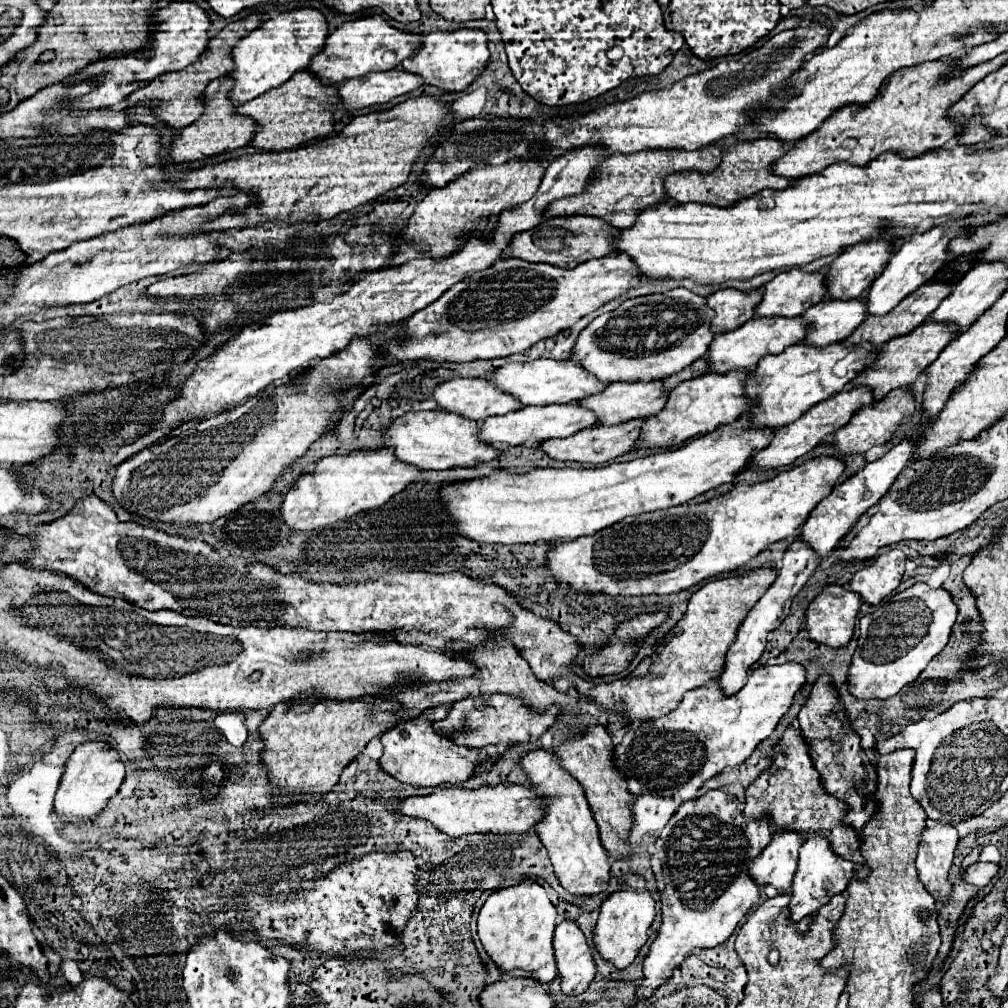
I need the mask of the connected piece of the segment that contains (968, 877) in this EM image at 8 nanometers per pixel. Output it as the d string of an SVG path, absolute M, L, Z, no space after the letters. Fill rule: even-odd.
M972 863L968 869L962 871L962 879L970 885L976 885L976 887L984 887L990 883L990 879L998 873L998 865L996 863Z

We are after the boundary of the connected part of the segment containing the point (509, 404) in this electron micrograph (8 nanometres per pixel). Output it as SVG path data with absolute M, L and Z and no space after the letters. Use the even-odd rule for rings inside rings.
M450 379L434 387L438 409L482 421L490 415L504 415L524 405L506 393L500 393L486 379Z

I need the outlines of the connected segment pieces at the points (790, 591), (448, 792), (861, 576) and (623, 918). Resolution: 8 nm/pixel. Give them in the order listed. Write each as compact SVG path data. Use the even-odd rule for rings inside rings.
M796 539L796 541L784 551L782 563L784 563L784 565L782 565L780 573L778 573L776 581L774 581L774 583L770 585L770 589L762 595L762 599L750 609L750 613L746 615L744 623L742 623L740 629L738 629L736 643L730 647L730 651L728 651L728 655L726 655L726 667L724 667L722 675L720 675L720 685L722 685L722 689L724 689L728 695L736 693L736 689L740 689L740 687L744 685L750 665L760 659L760 655L762 655L762 651L764 651L764 647L766 647L766 641L768 641L766 637L768 637L768 633L770 633L772 629L776 629L776 627L784 621L784 617L786 617L788 611L790 611L792 599L794 599L794 597L798 595L798 591L806 585L808 577L814 573L814 569L816 569L816 565L820 563L820 559L816 557L816 553L812 553L812 549L810 549L806 543L802 543L802 541Z
M482 785L478 789L464 787L446 787L430 795L406 797L398 801L400 815L418 817L430 821L436 829L450 837L462 837L470 833L526 833L532 831L534 825L542 817L542 803L534 789L522 785Z
M900 549L880 553L874 563L854 573L850 589L862 595L862 601L876 605L886 595L890 595L904 575L906 555Z
M626 873L620 879L620 887L622 889L608 895L600 907L600 917L594 927L594 945L604 959L612 961L618 969L624 969L634 961L648 939L648 929L656 915L656 901L646 889L646 879L638 873Z

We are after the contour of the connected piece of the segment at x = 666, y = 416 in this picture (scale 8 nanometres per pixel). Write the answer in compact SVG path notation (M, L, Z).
M732 371L726 375L706 373L690 381L678 383L668 393L668 401L664 409L658 415L644 419L638 445L640 447L680 447L690 437L700 437L714 431L718 425L732 423L750 407L750 401L744 393L744 379L746 379L746 371Z

